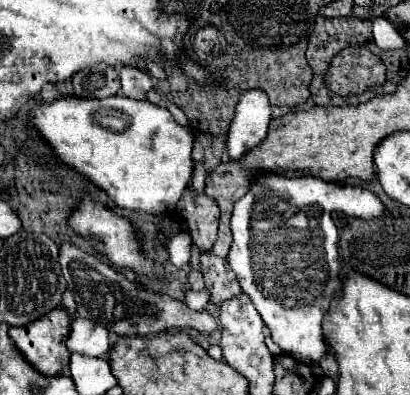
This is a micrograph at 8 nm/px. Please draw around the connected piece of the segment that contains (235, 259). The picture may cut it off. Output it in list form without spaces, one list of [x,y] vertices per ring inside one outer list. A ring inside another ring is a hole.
[[[261,174],[253,188],[235,202],[231,216],[233,244],[227,260],[237,274],[241,290],[251,298],[265,326],[271,330],[273,342],[283,350],[283,354],[303,364],[319,364],[319,360],[329,354],[329,344],[323,334],[323,320],[331,308],[331,300],[341,292],[343,284],[339,254],[335,254],[335,232],[331,222],[333,210],[347,212],[347,216],[361,220],[381,220],[387,212],[385,204],[365,188],[329,184],[311,176],[289,180],[275,174]]]

